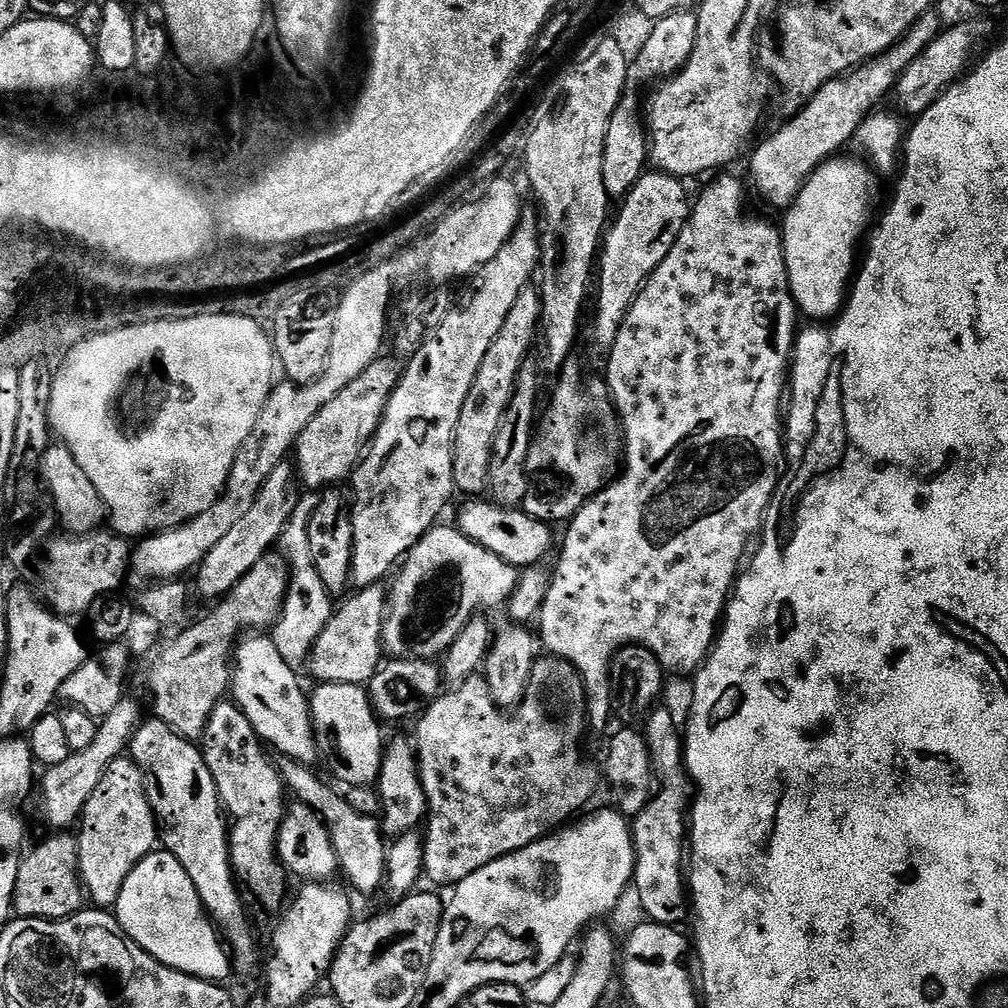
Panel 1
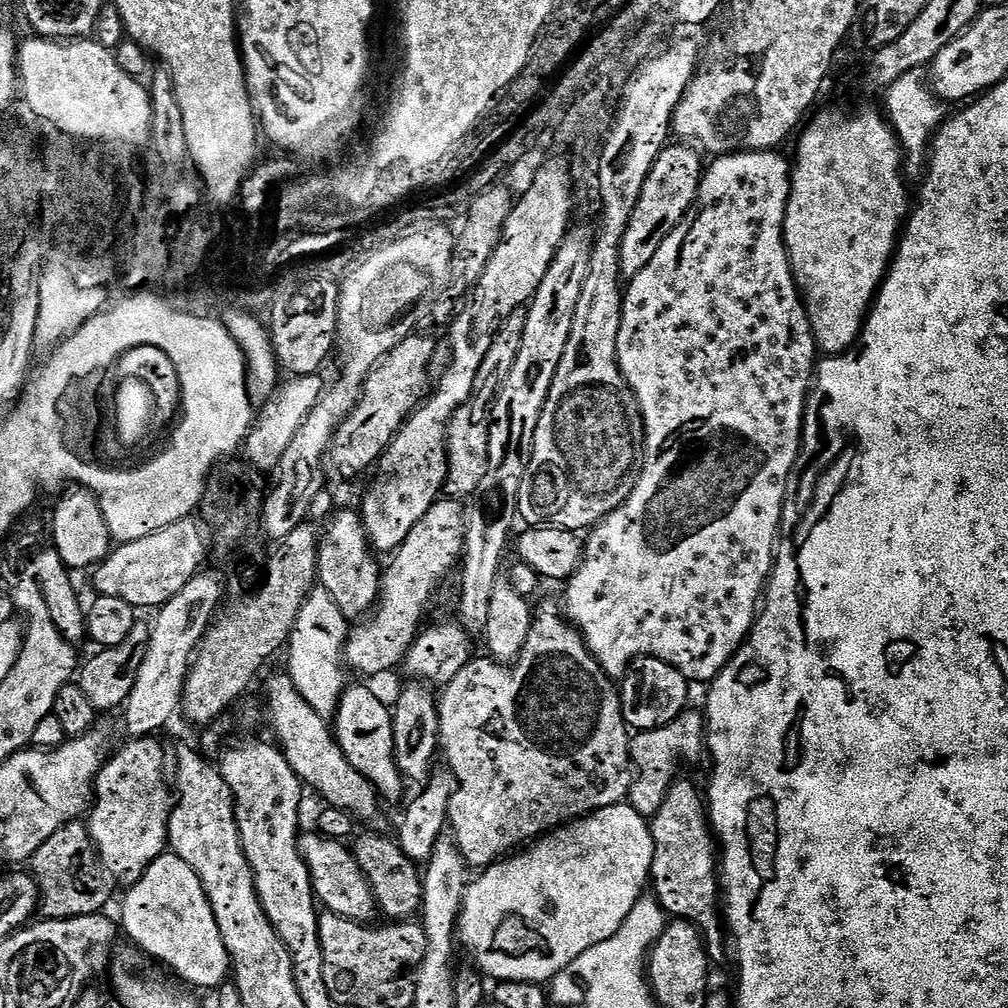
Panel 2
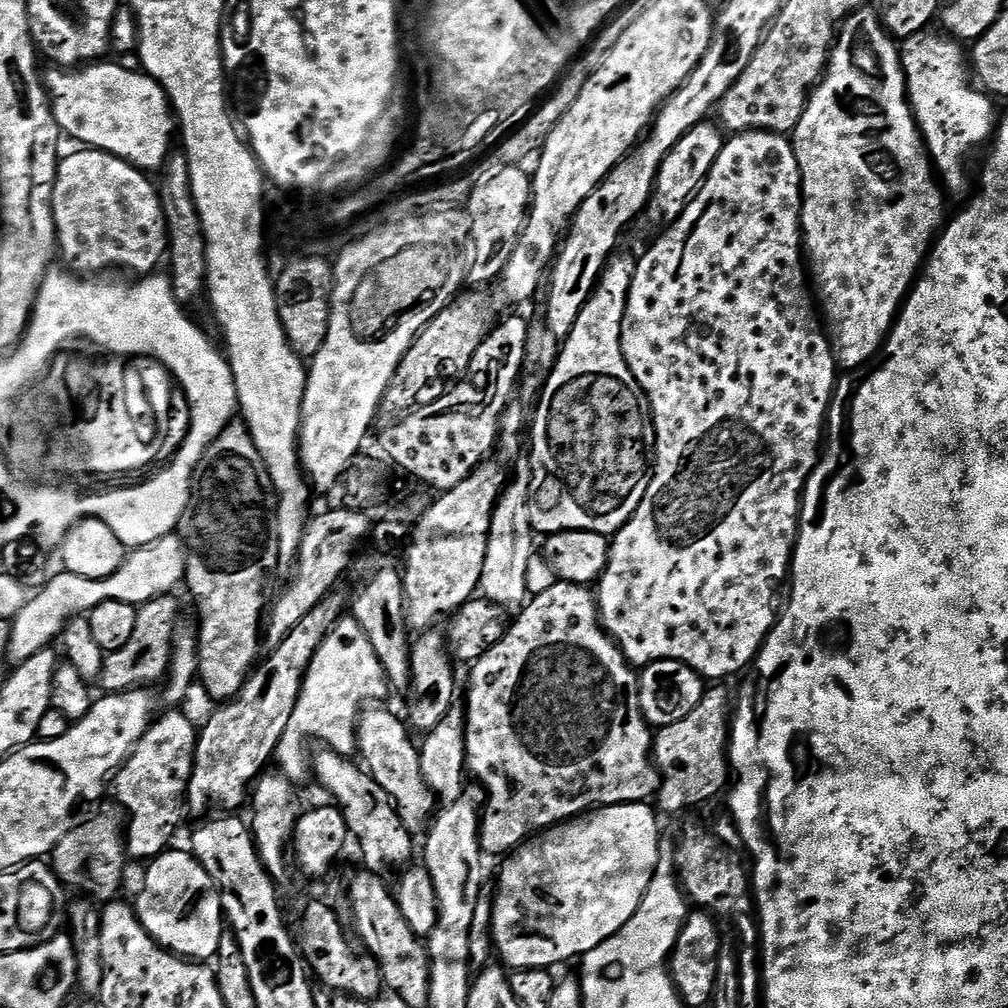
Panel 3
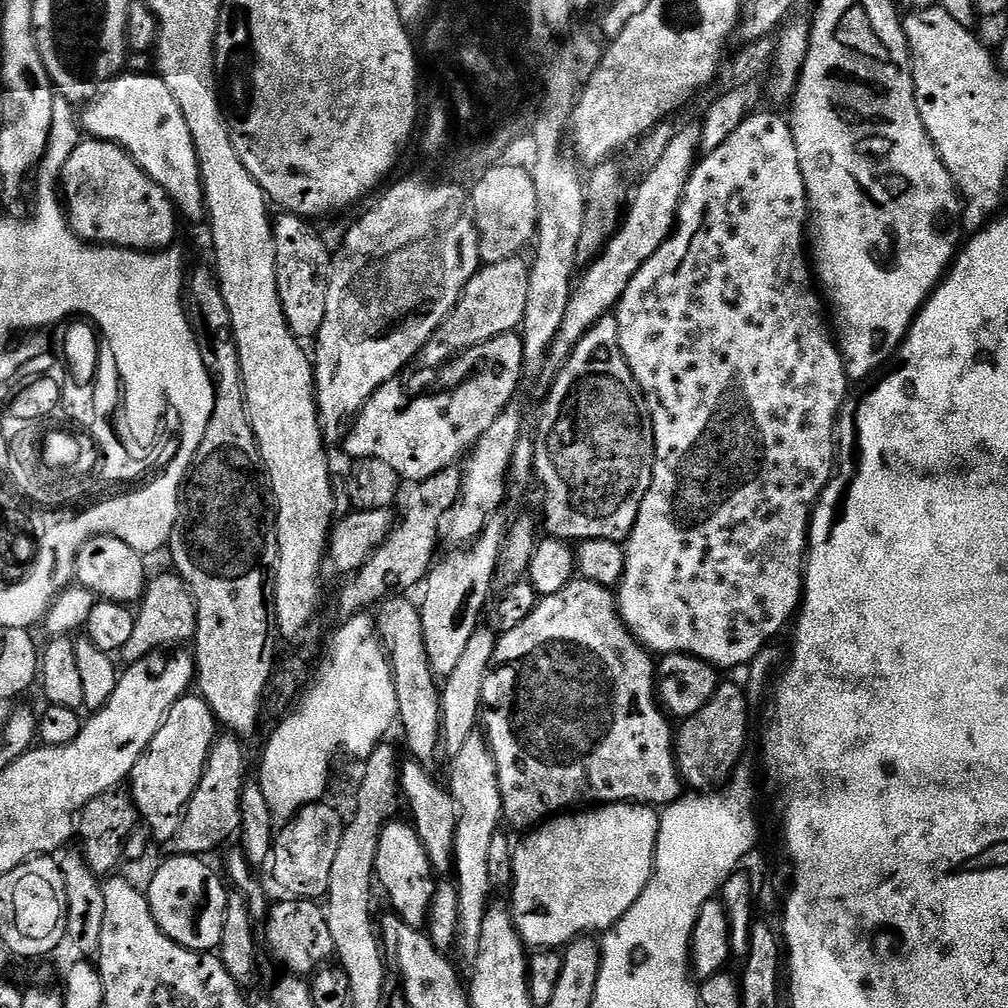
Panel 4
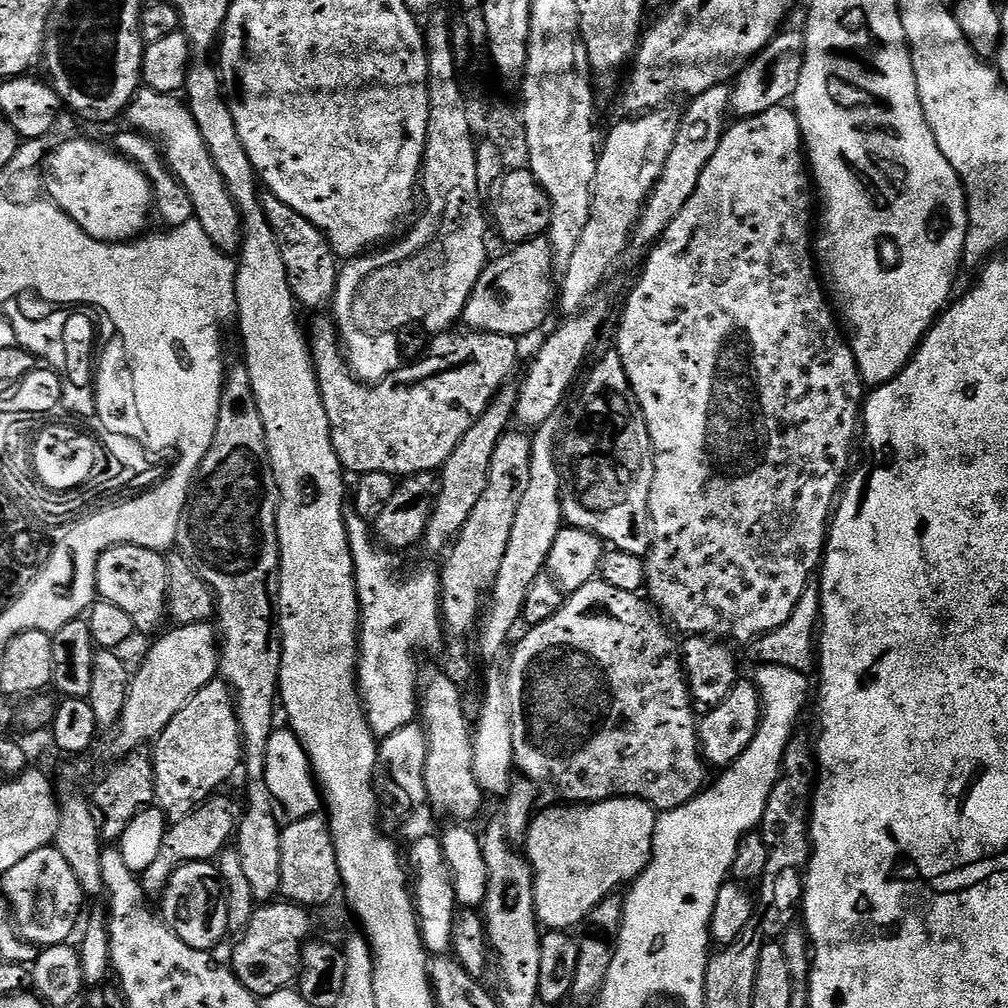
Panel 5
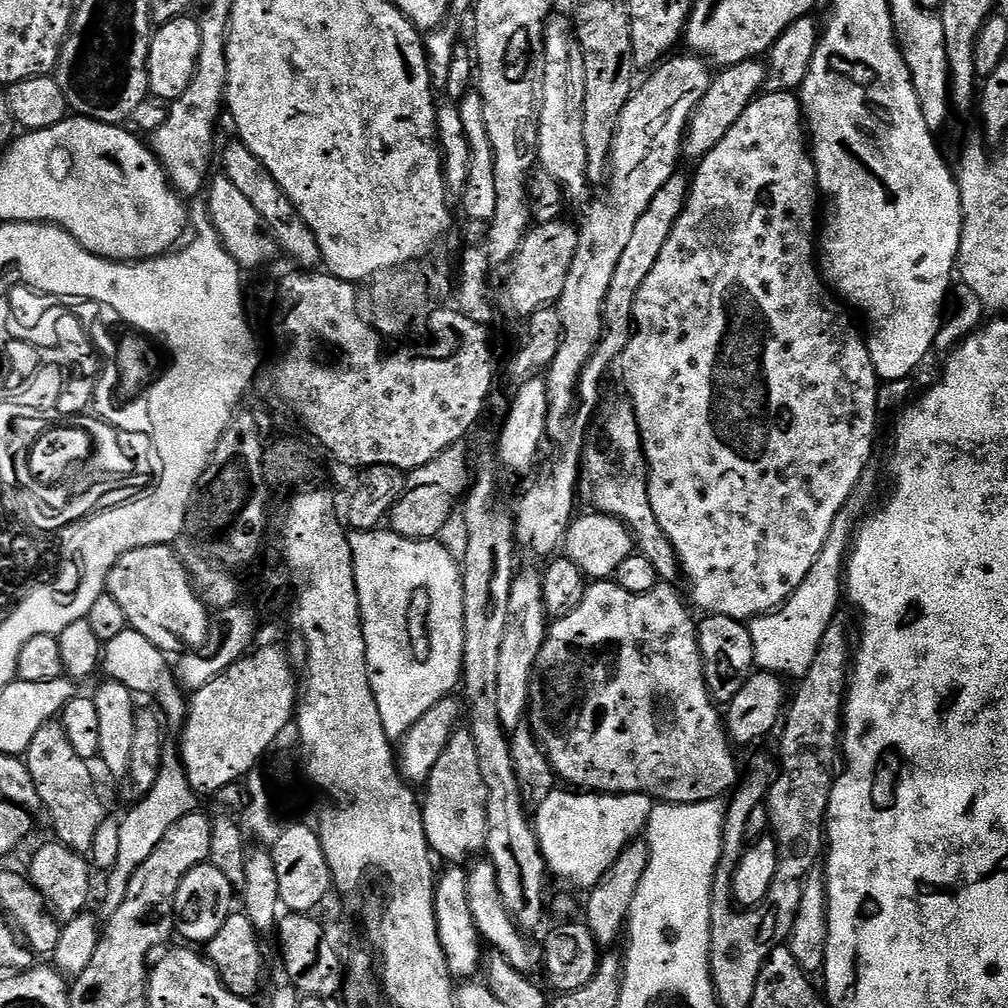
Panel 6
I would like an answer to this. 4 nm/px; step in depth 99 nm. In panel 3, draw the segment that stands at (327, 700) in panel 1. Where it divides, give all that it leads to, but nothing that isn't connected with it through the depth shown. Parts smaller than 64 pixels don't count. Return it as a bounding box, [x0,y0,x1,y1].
[356,711,438,838]

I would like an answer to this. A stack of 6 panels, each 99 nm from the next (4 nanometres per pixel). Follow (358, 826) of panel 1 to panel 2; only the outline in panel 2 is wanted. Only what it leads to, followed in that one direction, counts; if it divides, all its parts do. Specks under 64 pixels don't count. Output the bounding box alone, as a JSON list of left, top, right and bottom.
[354,836,424,922]

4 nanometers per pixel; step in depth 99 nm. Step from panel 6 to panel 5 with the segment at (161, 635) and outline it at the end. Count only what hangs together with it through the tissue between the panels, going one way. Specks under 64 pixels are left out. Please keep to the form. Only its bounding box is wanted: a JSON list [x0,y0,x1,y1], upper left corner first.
[96,544,168,633]

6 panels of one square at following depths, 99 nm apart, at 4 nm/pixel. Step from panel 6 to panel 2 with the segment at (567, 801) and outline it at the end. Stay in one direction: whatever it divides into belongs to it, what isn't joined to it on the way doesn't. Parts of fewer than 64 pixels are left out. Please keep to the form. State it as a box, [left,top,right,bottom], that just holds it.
[458,803,654,985]

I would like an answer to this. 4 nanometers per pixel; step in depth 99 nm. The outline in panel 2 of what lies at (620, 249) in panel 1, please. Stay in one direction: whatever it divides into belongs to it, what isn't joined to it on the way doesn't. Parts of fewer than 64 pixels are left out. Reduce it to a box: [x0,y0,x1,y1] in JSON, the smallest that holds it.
[620,142,702,277]

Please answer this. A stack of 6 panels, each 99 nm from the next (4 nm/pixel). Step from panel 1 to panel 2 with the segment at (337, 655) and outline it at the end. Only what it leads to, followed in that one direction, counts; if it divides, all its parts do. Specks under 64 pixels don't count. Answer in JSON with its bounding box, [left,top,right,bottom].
[343,498,466,676]

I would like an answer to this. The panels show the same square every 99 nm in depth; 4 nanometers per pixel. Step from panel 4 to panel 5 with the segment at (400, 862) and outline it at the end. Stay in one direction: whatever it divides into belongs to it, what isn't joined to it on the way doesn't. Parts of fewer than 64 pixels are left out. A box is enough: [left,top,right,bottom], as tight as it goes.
[406,835,458,957]

